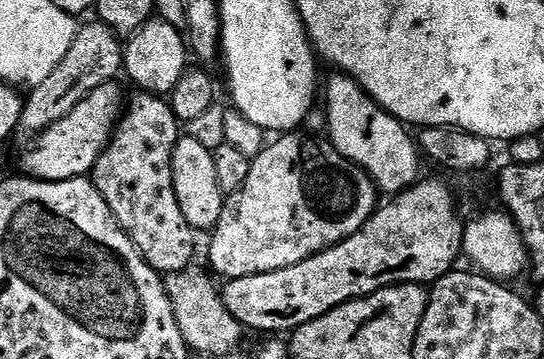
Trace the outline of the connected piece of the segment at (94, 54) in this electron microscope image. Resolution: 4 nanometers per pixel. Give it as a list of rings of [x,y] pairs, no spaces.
[[[82,23],[75,34],[75,42],[71,42],[71,50],[67,50],[63,62],[44,82],[39,82],[37,88],[32,89],[24,97],[21,109],[21,128],[29,131],[29,134],[39,134],[44,128],[49,128],[59,118],[67,118],[91,90],[99,86],[116,81],[123,72],[125,53],[123,51],[122,37],[113,32],[103,23]]]

